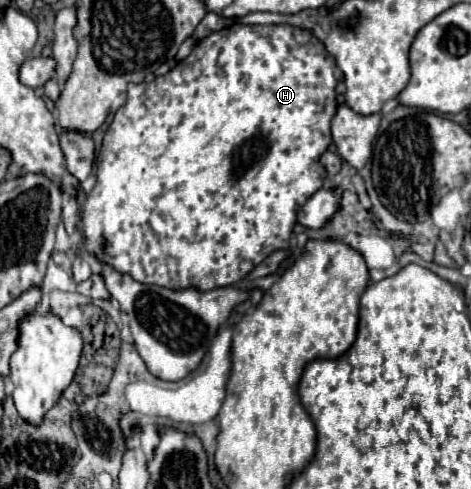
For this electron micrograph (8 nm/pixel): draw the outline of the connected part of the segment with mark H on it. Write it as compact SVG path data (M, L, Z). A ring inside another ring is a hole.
M234 23L198 41L192 53L186 59L178 61L176 67L170 69L166 75L156 77L150 83L130 85L128 101L114 113L114 119L100 147L96 159L98 165L96 187L88 193L88 197L82 203L82 219L78 223L78 231L82 233L84 251L96 255L104 263L110 263L120 273L132 275L140 283L154 283L168 289L196 287L204 291L238 283L270 253L278 249L288 249L298 209L302 209L308 197L324 185L326 171L320 163L320 155L332 143L330 121L338 109L336 103L338 75L340 71L334 65L334 79L332 79L332 57L326 53L324 43L318 41L312 31L292 25L276 25L274 33L270 31L270 27Z

